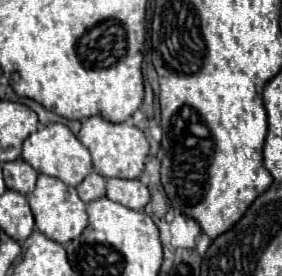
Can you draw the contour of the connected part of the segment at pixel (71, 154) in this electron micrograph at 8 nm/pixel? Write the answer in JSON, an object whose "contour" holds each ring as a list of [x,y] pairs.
{"contour":[[[48,124],[40,126],[34,134],[30,134],[24,140],[22,146],[22,158],[38,172],[48,174],[58,180],[62,180],[68,186],[78,186],[90,172],[92,172],[92,160],[88,148],[70,132],[64,124]]]}

